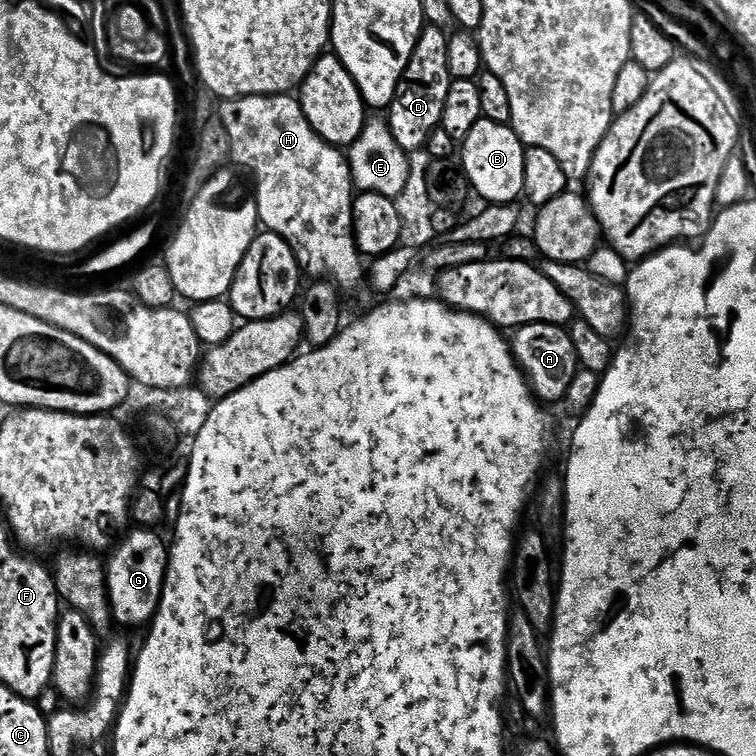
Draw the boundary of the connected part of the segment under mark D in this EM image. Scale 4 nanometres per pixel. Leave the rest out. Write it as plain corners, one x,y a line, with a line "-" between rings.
425,26
420,31
418,42
414,46
414,54
400,80
398,90
394,94
394,102
386,119
394,134
394,142
402,146
409,154
421,151
427,145
429,136
440,127
442,110
446,110
446,94
450,94
452,75
450,62
446,62
449,33
442,28

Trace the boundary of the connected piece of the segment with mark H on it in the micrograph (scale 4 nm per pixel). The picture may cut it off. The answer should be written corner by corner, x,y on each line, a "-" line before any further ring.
281,94
279,96
240,96
237,100
226,100
219,105
218,119
224,123
226,130
230,134
230,142
232,143
231,159
237,160
244,168
249,168
256,175
256,193
254,199
256,209
260,215
260,224
267,231
280,235
286,243
292,245
292,250
300,264
301,273
312,275
312,278
319,278
324,282
331,282
339,286
345,293
352,292
361,283
366,280
366,264
360,254
360,247
356,241
354,234
354,214
352,213
352,202
354,199
354,181
352,178
352,168
348,164
347,155
337,145
328,144
314,130
314,126
310,126
310,122
306,118
306,114
302,110
299,99
292,94

